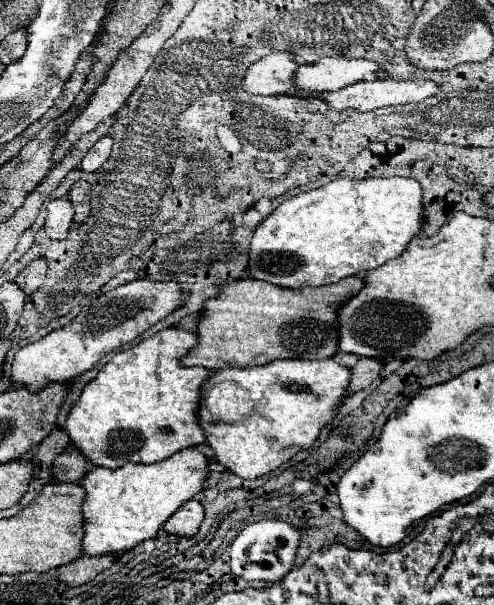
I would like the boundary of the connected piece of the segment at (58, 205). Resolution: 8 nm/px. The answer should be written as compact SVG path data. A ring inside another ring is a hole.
M56 198L46 204L46 222L44 222L44 232L52 240L66 238L70 230L70 222L74 216L74 206L66 198Z

